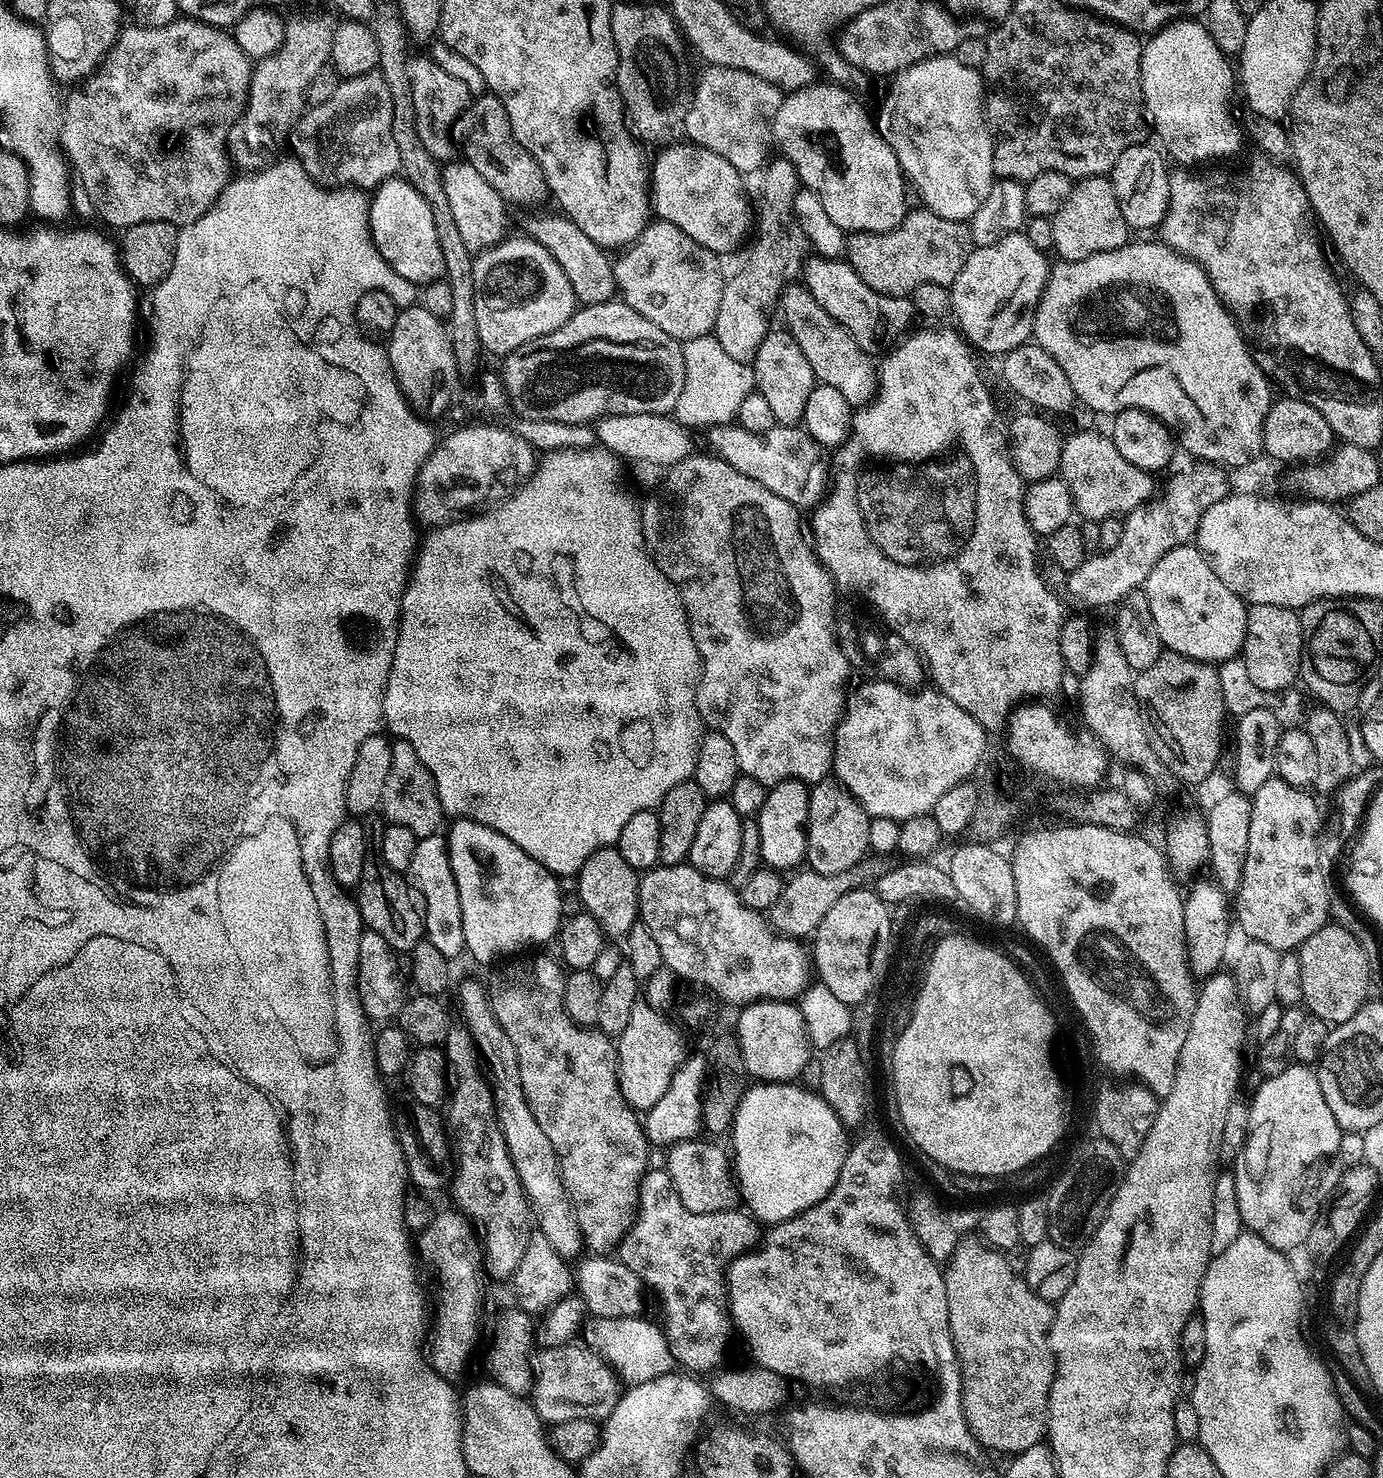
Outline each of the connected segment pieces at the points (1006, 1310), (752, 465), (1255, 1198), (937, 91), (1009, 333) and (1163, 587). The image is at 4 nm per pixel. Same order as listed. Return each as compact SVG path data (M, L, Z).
M977 1242L977 1244L961 1243L960 1247L956 1249L956 1255L943 1269L943 1273L944 1285L946 1286L946 1302L950 1314L950 1334L956 1351L956 1363L960 1365L962 1373L964 1415L968 1417L968 1424L972 1428L972 1433L976 1435L976 1440L980 1443L981 1448L991 1450L993 1453L996 1451L1015 1454L1030 1450L1030 1446L1039 1444L1045 1439L1048 1430L1048 1399L1050 1398L1052 1383L1056 1377L1056 1359L1052 1357L1052 1345L1048 1342L1048 1333L1052 1330L1053 1305L1049 1301L1038 1298L1038 1294L1034 1294L1034 1290L1030 1290L1030 1286L1024 1281L1023 1275L1017 1274L1007 1264L1001 1253L980 1242Z
M738 422L730 424L715 424L707 429L708 444L711 455L722 458L734 466L734 470L746 474L746 478L754 478L766 490L778 494L778 498L786 498L798 510L815 509L816 505L824 499L826 495L826 464L820 461L821 445L813 441L810 433L805 432L800 426L777 426L765 432L751 432L746 430Z
M1292 1062L1281 1072L1264 1078L1248 1112L1248 1137L1244 1140L1244 1149L1234 1165L1241 1225L1264 1240L1272 1240L1272 1244L1282 1249L1305 1241L1320 1209L1336 1189L1334 1173L1338 1168L1336 1155L1341 1131L1334 1114L1330 1114L1330 1106L1326 1106L1326 1098L1322 1098L1322 1086L1311 1067Z
M933 54L925 59L920 60L917 64L911 64L900 72L891 77L892 85L888 88L888 93L884 96L884 101L880 104L880 117L875 117L874 123L877 132L883 140L894 150L894 154L900 163L900 169L904 171L904 179L909 185L916 187L916 192L921 196L923 207L928 211L938 214L942 218L951 220L971 221L972 215L986 202L986 194L990 194L994 183L996 171L994 170L994 150L992 149L992 133L990 125L986 119L986 85L982 79L981 73L976 72L968 64L963 64L957 57L952 54Z
M1023 234L1002 238L994 242L994 246L973 247L966 266L958 270L958 278L950 285L952 316L973 349L1003 354L1029 343L1036 307L1048 285L1048 259L1046 253Z
M1186 543L1170 550L1170 554L1150 570L1143 589L1150 602L1150 614L1154 614L1154 626L1158 626L1158 638L1167 651L1213 666L1241 655L1248 608L1240 596L1214 574L1199 548Z

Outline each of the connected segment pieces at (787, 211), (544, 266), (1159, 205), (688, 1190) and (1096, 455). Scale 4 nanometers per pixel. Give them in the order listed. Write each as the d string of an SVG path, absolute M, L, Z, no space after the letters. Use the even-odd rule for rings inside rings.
M778 156L764 167L745 177L745 193L758 210L758 232L746 262L724 283L718 317L713 335L720 341L726 354L743 364L755 360L763 338L770 330L770 312L777 307L780 293L788 278L792 258L792 242L788 230L793 223L794 199L801 190L797 170L788 159Z
M505 238L492 248L479 253L472 261L472 277L474 278L474 322L478 326L478 338L481 349L485 353L493 352L497 358L503 358L518 346L530 342L539 336L558 330L575 314L578 301L574 290L562 274L562 266L554 262L554 258L539 242L531 238L512 240Z
M1135 144L1130 146L1130 150L1122 150L1110 173L1114 194L1118 198L1118 207L1122 210L1122 218L1126 218L1129 229L1132 230L1159 229L1170 202L1169 161L1159 147L1151 148L1150 144Z
M708 1138L683 1140L667 1149L668 1164L666 1170L670 1174L670 1182L686 1210L694 1214L710 1214L726 1212L733 1207L732 1199L738 1196L734 1187L734 1176L730 1171L730 1156L719 1148L719 1143Z
M1100 432L1069 435L1064 442L1058 475L1070 486L1075 511L1085 520L1123 518L1157 495L1153 473L1134 466L1134 462L1126 462L1111 435L1105 433L1104 436Z

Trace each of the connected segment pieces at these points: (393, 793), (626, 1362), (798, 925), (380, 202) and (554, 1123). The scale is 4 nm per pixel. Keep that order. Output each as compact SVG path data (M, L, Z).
M399 738L392 740L390 774L386 774L386 786L382 790L379 811L384 812L388 824L406 826L406 830L410 830L410 834L418 838L437 835L441 831L440 820L445 819L430 770L426 770L426 766L422 766L422 758L414 754L414 746Z
M640 1316L589 1319L582 1329L582 1340L587 1347L608 1365L625 1385L645 1384L673 1371L674 1361L663 1331Z
M867 864L857 867L855 871L843 872L842 874L818 874L811 870L800 870L789 875L792 877L787 877L784 880L782 894L778 894L774 906L770 906L766 913L766 919L772 932L793 938L811 937L822 922L822 918L826 918L826 910L830 910L830 906L834 906L834 902L838 902L838 898L842 898L842 894L857 887L858 881L867 881L864 880L867 876L872 878L877 875L878 868L872 864Z
M393 178L380 183L370 196L368 225L374 246L378 246L378 254L382 254L388 265L402 274L402 278L417 286L425 286L444 276L442 246L438 244L434 214L426 198L409 180Z
M532 954L509 959L496 966L501 968L491 969L493 972L486 979L488 1001L494 1010L494 1018L498 1018L498 1026L506 1030L518 1053L518 1070L522 1074L526 1102L558 1154L560 1177L578 1218L584 1248L592 1254L608 1254L619 1245L634 1219L636 1190L640 1186L640 1177L650 1164L650 1145L641 1117L620 1094L615 1043L595 1027L581 1026L569 1016L564 1008L565 969L551 955L528 955Z

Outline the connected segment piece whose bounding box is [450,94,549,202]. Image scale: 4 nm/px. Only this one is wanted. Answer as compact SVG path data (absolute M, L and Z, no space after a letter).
M480 94L469 103L460 116L452 123L451 139L458 142L463 159L467 160L494 190L506 202L518 200L538 200L549 195L548 184L544 180L538 162L519 144L510 130L510 118L506 114L506 106L497 96Z

